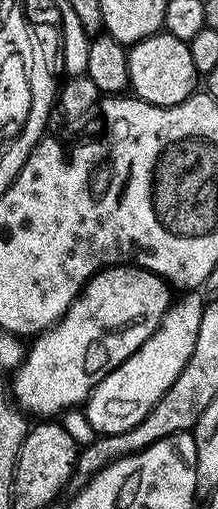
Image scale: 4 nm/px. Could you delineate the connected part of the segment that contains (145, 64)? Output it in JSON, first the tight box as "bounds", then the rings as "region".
{"bounds":[128,31,198,109],"region":[[[163,31],[142,39],[128,49],[128,83],[141,101],[167,109],[182,103],[198,89],[198,74],[187,41]]]}

